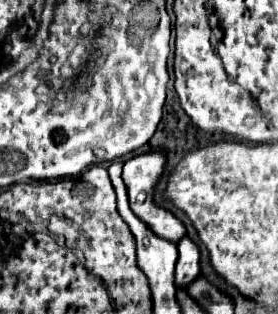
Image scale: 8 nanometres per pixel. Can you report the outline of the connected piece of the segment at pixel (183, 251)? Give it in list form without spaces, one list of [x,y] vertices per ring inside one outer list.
[[[185,235],[179,241],[179,261],[175,269],[175,283],[187,287],[199,275],[199,247]]]

